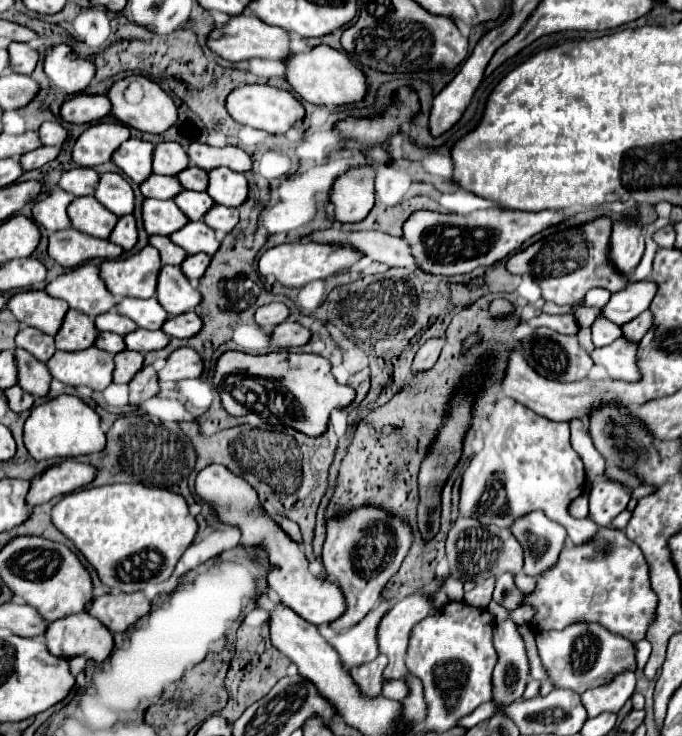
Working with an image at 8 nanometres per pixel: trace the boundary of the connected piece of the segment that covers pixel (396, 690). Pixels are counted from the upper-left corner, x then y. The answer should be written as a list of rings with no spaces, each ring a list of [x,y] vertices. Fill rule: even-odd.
[[[383,680],[383,696],[389,696],[393,700],[401,700],[407,694],[407,684],[401,680]]]

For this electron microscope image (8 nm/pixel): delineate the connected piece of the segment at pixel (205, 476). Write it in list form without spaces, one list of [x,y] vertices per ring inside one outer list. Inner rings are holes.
[[[211,464],[211,466],[205,466],[205,468],[197,474],[195,492],[197,492],[197,496],[199,496],[203,502],[207,502],[207,504],[213,508],[215,518],[217,518],[221,524],[235,526],[235,528],[241,530],[241,542],[239,542],[239,544],[241,544],[243,548],[263,548],[263,552],[265,552],[267,558],[269,558],[267,586],[279,596],[279,600],[281,600],[285,606],[293,608],[299,616],[303,616],[305,620],[309,620],[311,624],[317,624],[317,626],[327,624],[327,622],[339,618],[339,616],[345,612],[345,600],[343,600],[343,594],[341,594],[339,586],[337,586],[337,584],[331,584],[331,582],[327,582],[327,580],[323,580],[323,578],[317,578],[317,576],[313,576],[313,574],[309,572],[309,562],[307,562],[301,546],[279,526],[277,520],[273,520],[273,518],[265,512],[265,508],[263,508],[257,492],[253,490],[253,486],[251,486],[247,480],[239,478],[237,474],[233,474],[229,468],[221,466],[221,464]]]

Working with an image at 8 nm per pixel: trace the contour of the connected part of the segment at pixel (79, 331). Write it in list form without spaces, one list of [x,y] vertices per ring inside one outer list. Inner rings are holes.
[[[67,310],[65,320],[55,334],[55,346],[57,350],[73,352],[73,350],[85,350],[93,346],[97,336],[97,328],[89,316],[77,310]]]

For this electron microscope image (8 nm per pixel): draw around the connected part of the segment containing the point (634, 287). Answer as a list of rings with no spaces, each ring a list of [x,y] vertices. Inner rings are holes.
[[[653,280],[629,282],[623,290],[611,296],[609,304],[603,308],[603,314],[611,322],[623,326],[635,316],[639,316],[643,310],[647,310],[655,294],[657,294],[657,284],[653,284]]]

